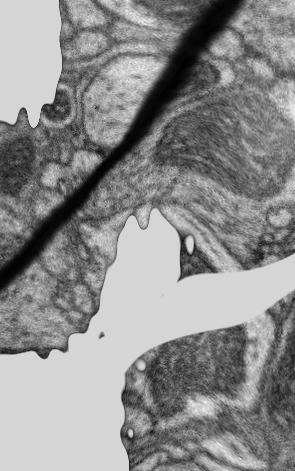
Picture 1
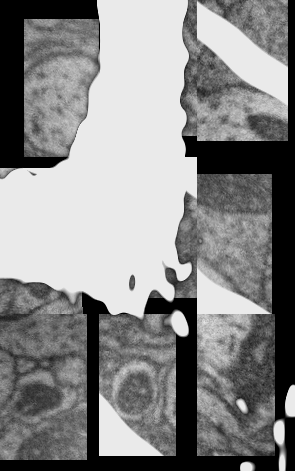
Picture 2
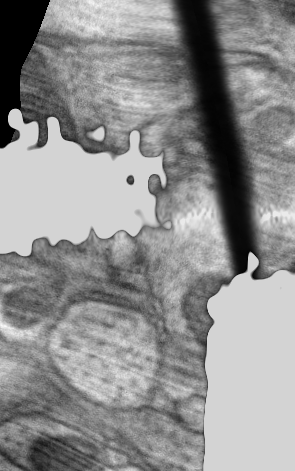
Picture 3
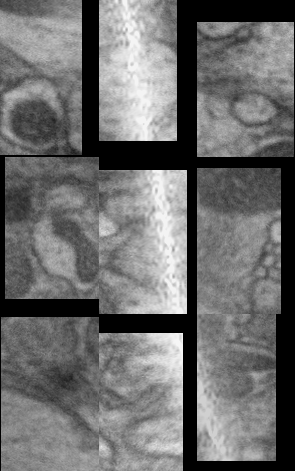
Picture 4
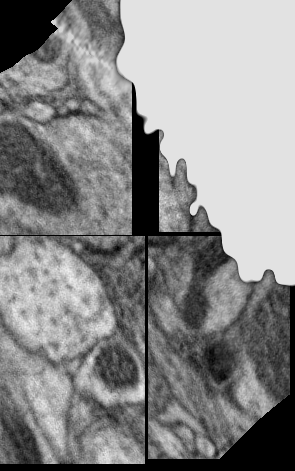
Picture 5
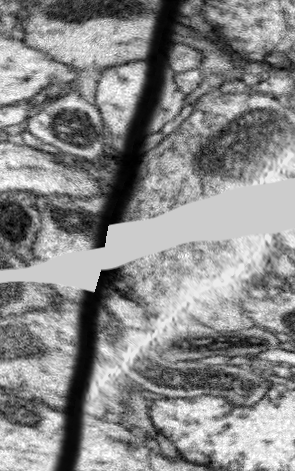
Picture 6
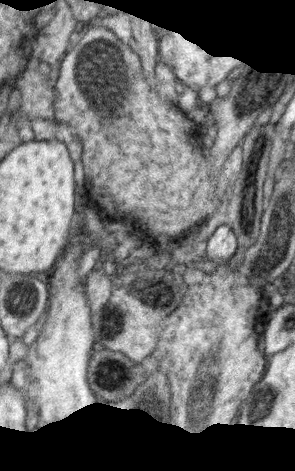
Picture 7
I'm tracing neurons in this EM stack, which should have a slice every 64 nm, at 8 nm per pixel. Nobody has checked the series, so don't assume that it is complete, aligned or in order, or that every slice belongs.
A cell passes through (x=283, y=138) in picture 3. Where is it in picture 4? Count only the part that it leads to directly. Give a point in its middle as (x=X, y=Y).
(x=236, y=372)

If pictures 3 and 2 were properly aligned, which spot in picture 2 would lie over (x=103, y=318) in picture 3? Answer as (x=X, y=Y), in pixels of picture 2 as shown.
(x=52, y=137)

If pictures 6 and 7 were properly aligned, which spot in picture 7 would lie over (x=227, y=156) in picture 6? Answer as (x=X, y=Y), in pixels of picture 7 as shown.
(x=112, y=107)

